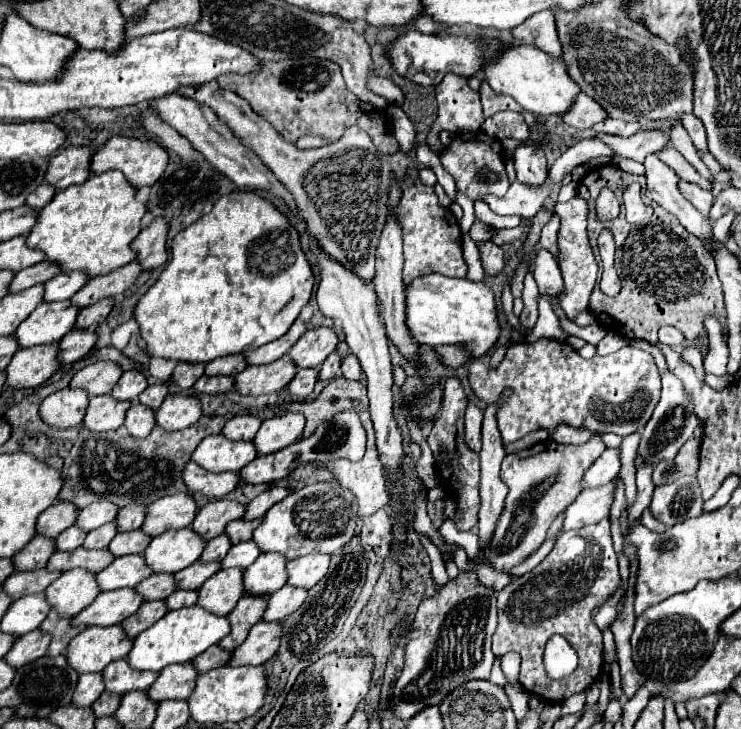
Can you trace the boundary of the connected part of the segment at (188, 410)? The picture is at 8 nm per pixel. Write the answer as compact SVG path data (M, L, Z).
M183 393L169 395L155 413L157 425L167 431L179 431L191 427L193 423L199 421L201 415L203 415L201 401L195 395L183 395Z

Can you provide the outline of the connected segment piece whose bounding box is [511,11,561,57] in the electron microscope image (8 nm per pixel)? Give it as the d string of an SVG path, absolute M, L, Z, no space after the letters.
M535 13L523 25L511 29L511 35L519 43L531 43L541 47L545 53L553 57L561 57L561 43L557 37L555 13Z

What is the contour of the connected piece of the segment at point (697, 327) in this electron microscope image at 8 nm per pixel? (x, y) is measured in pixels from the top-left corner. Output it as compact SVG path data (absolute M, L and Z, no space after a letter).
M651 205L653 207L653 217L649 223L643 225L629 225L625 221L625 211L621 207L621 215L613 221L591 221L587 225L587 233L589 233L589 241L591 247L597 253L597 237L601 233L601 229L609 229L613 233L615 239L615 269L617 275L621 279L621 293L617 297L607 297L601 293L601 289L595 285L591 297L589 297L589 309L591 313L597 317L597 321L601 321L601 325L607 327L607 331L623 335L627 339L645 339L649 343L657 343L657 331L663 325L673 325L677 327L685 339L695 339L697 335L705 333L705 317L707 313L719 313L719 317L723 317L723 325L725 325L725 307L723 307L723 297L721 297L721 289L719 289L719 279L717 275L711 273L711 255L707 253L707 249L703 249L703 243L687 233L687 229L683 225L679 225L679 221L675 221L675 217L671 213L667 213L663 207L659 205Z

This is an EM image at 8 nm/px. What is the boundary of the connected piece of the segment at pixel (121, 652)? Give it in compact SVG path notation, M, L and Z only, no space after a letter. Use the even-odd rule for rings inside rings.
M121 625L87 627L81 631L67 649L67 661L79 673L103 671L111 661L127 657L133 641L125 635Z

